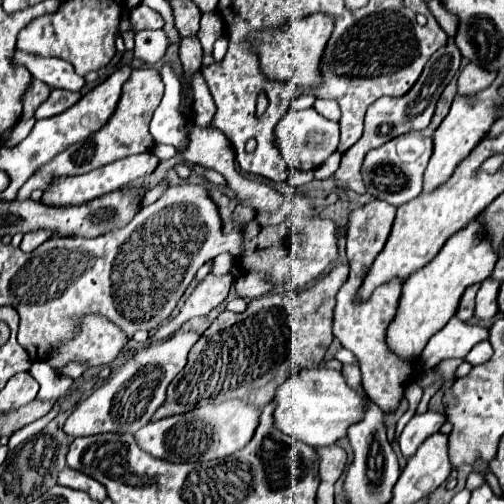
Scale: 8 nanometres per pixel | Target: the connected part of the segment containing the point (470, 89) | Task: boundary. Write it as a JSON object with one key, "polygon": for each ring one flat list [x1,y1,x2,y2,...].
{"polygon":[[468,63,460,77,458,77,458,95,476,95,480,91,484,91,486,87,490,87,490,83,496,79,494,73,488,73,488,71,482,71,478,65,474,63]]}

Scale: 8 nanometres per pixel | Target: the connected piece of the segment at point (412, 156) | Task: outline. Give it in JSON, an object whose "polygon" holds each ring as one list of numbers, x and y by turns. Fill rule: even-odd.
{"polygon":[[406,133,396,139,390,139,382,147,376,147,374,151,368,151,362,163,366,191,372,197,384,199,396,207,408,203,410,199,414,199,410,195,410,185,418,185,418,191,422,191,422,173,426,169,430,155,432,155,432,139,424,137,422,133]]}

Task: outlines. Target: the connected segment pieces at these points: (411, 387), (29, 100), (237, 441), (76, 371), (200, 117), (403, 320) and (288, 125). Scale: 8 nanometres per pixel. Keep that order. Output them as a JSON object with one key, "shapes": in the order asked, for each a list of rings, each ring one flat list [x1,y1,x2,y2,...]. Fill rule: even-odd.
{"shapes":[[[410,382,405,386,404,397,409,403,409,408,396,424,395,440,398,441,405,425,415,414,417,406,421,401,422,394,423,390,416,382]],[[32,79,30,87,24,91,22,95,22,105,24,105,24,111,22,111,22,119,30,119,34,117,34,111,48,99,50,95,50,87,46,87,42,81,38,79]],[[224,401,222,405,206,405,182,415,150,421,134,437,142,451,172,463,196,463,220,459,242,449,254,435,260,411,242,401]],[[66,363,66,367,56,369,56,373,66,375,66,377,72,377,72,379,80,379,86,369,88,369,88,367,82,367,82,363]],[[200,71,194,75,194,105,192,105,192,119,202,125,202,127,210,127,210,121,212,121,212,115,216,111,214,107,214,101,212,101,212,95,208,91,208,85,204,83]],[[478,219,468,223,464,231,454,233,442,247,440,255,432,259,432,263,404,281,396,315,390,321,386,333,388,349,404,361,418,359,428,339,454,317,464,289,488,279,496,261,498,257,492,251,486,235,482,233,482,223]],[[314,109,288,111,276,125,276,143,290,169,298,169,298,171,318,169,338,149,338,141,340,141,338,123,324,119]]]}

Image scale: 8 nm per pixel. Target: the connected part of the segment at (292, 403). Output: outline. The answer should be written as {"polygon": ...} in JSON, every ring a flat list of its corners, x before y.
{"polygon":[[328,367,302,369,292,373,274,395,274,427,314,447,332,445,346,435,346,429,362,419,364,397,346,385,340,371]]}

